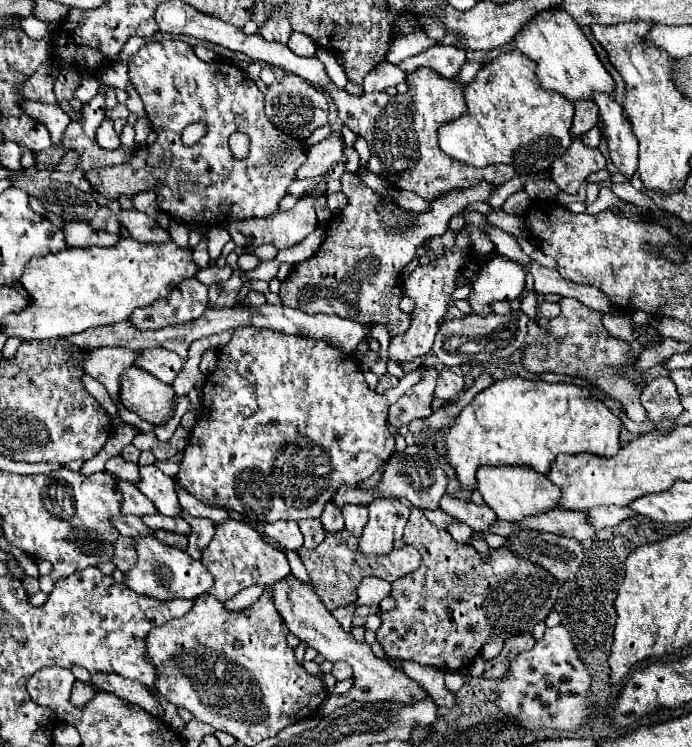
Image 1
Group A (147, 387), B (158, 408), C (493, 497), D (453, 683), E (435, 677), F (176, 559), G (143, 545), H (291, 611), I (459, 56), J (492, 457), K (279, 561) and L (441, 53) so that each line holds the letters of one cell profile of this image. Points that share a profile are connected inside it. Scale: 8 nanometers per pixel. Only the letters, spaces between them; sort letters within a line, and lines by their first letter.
A B
C
D
E
F G
H
I L
J
K

